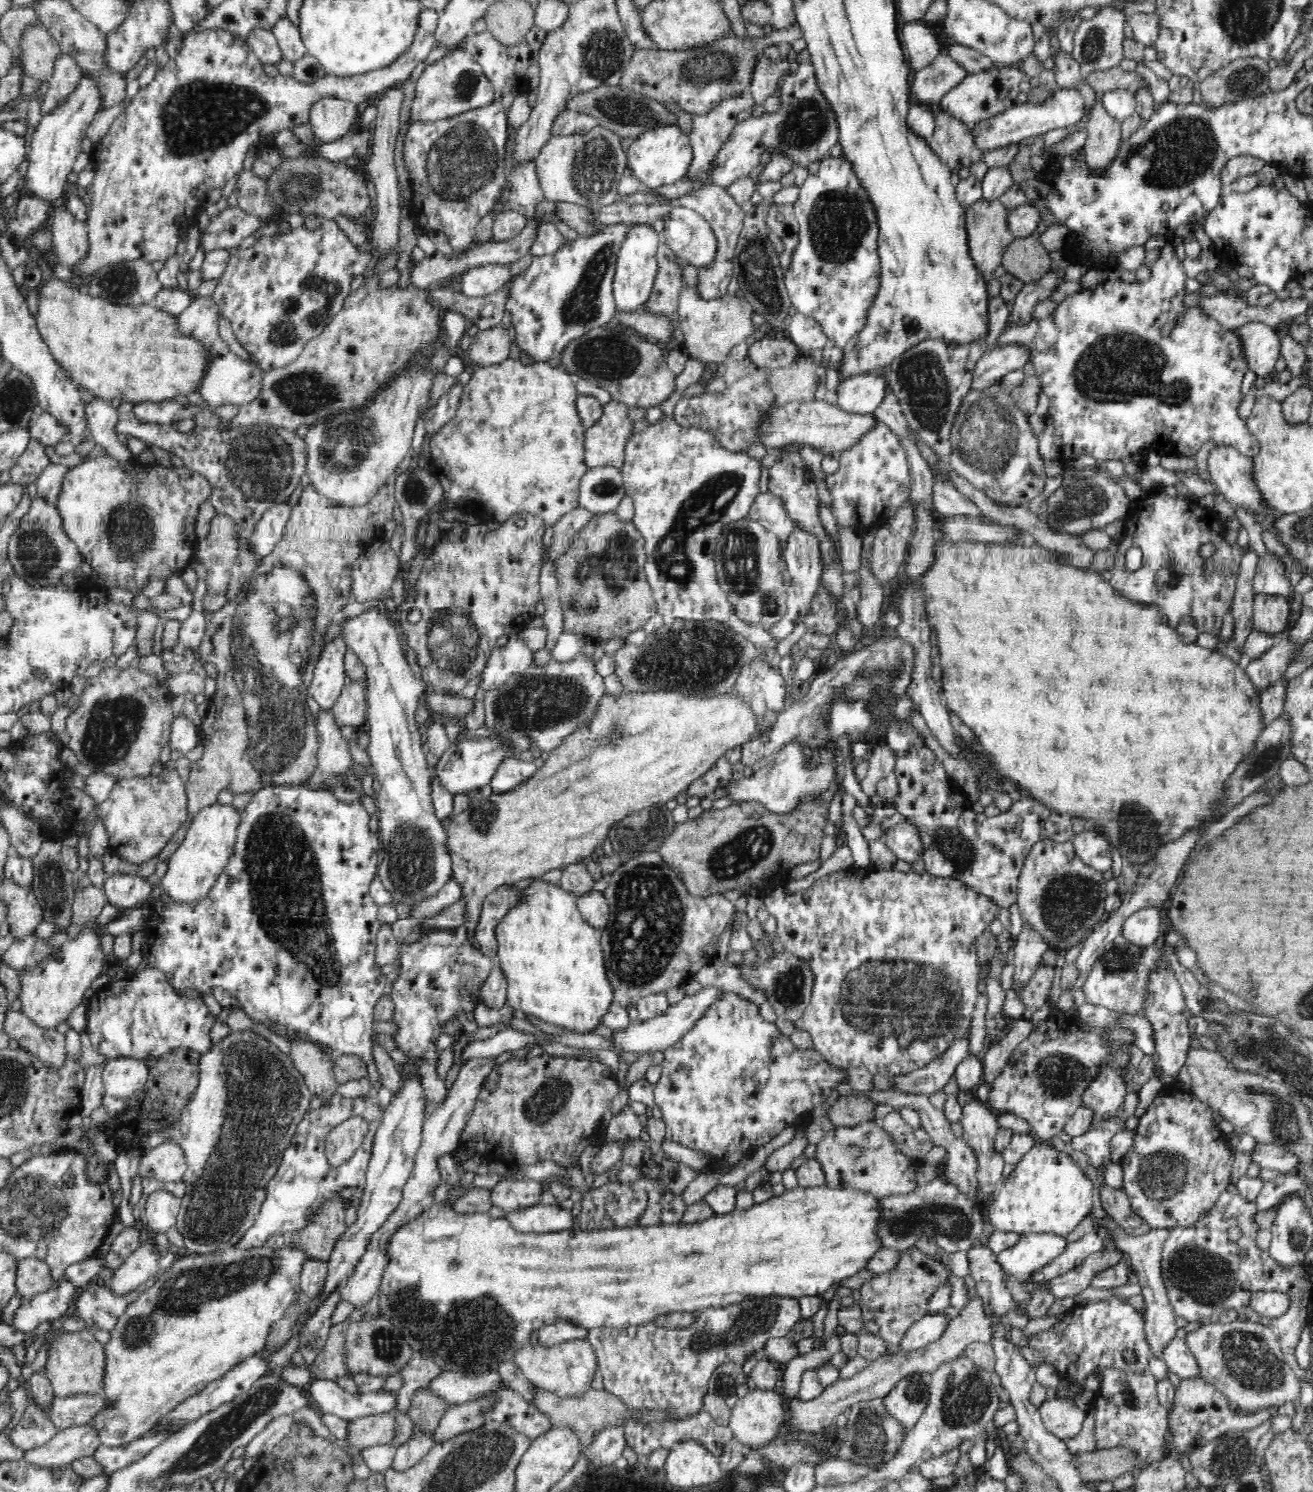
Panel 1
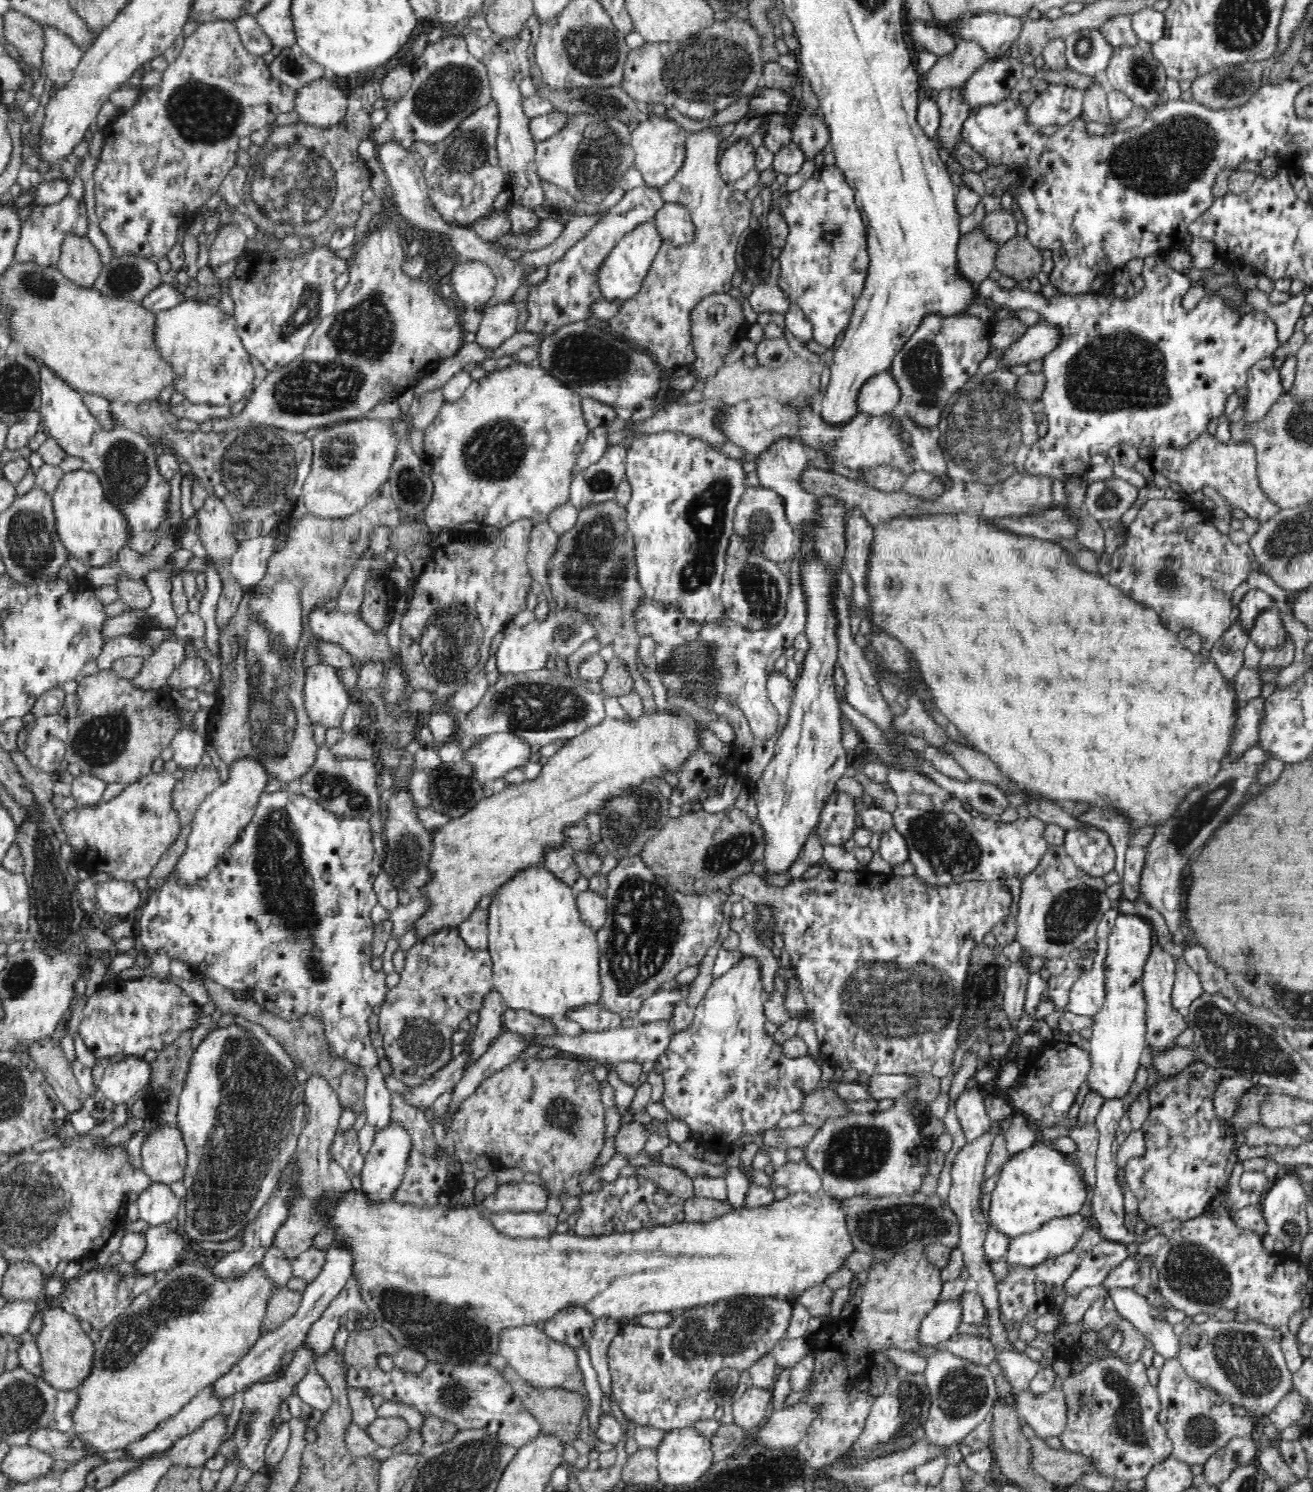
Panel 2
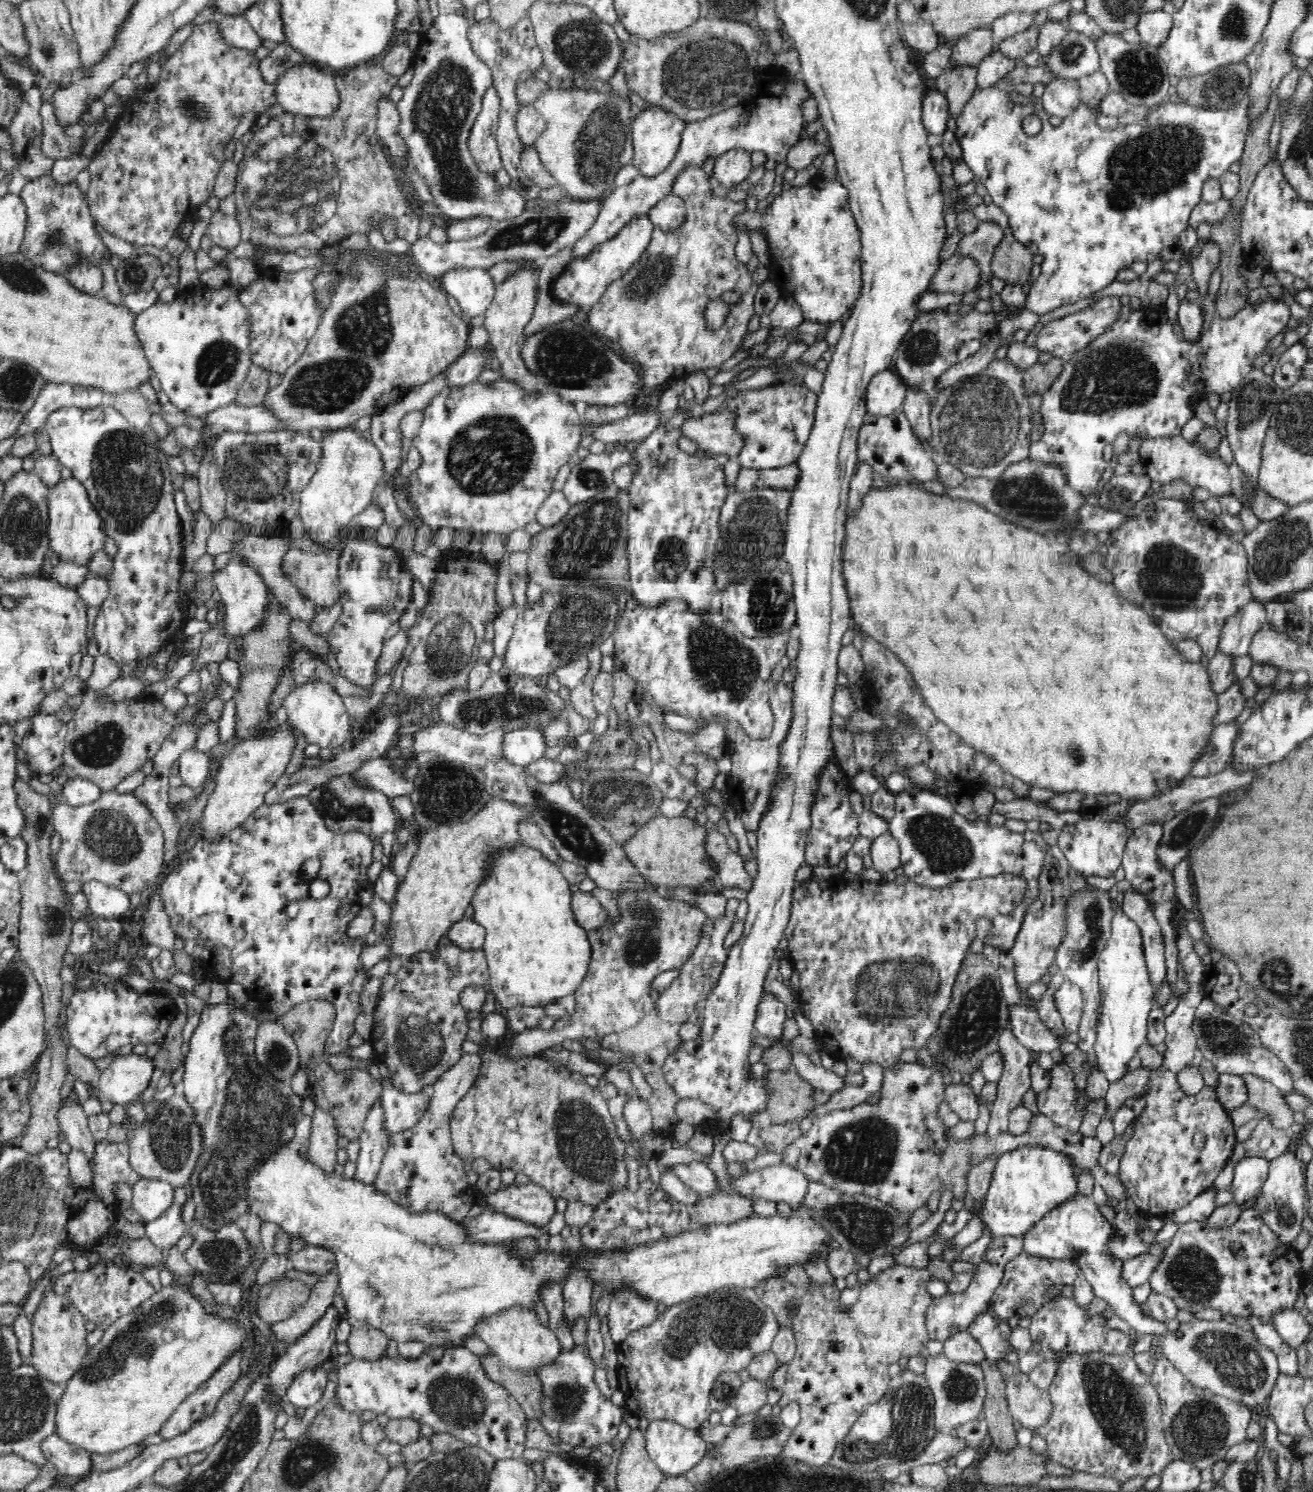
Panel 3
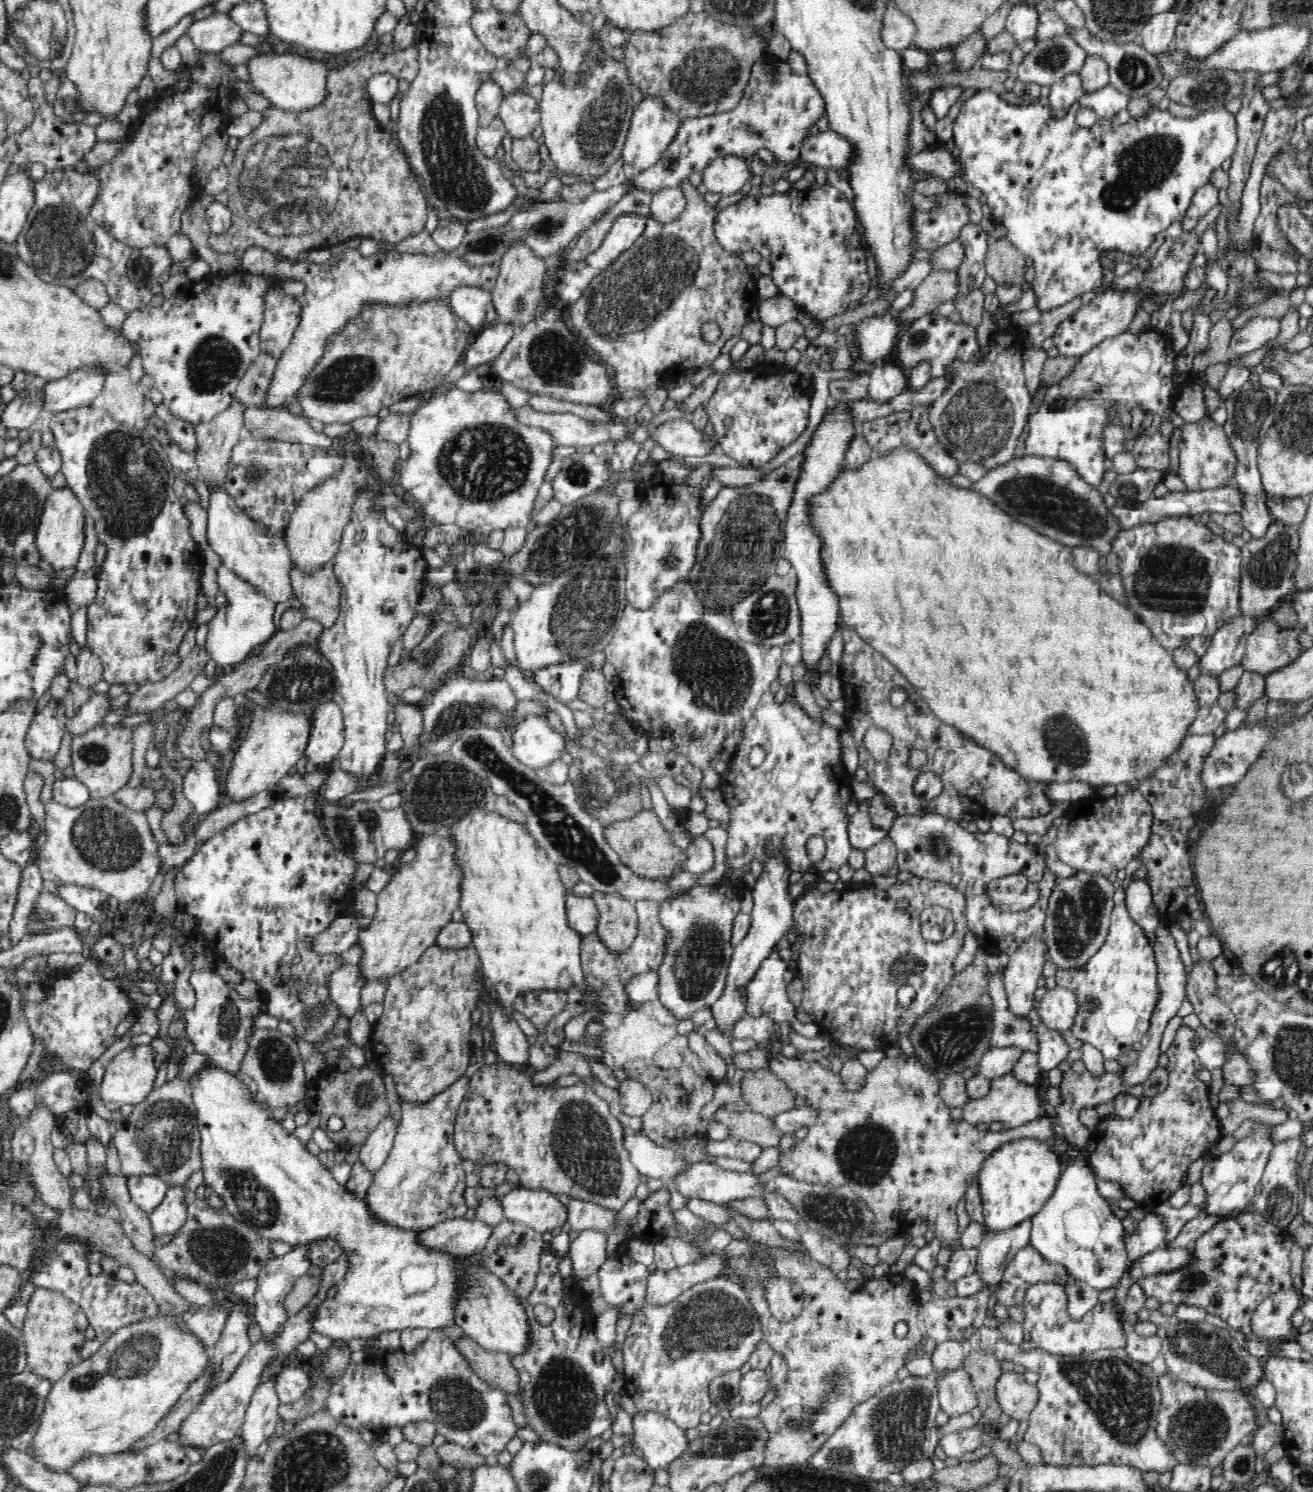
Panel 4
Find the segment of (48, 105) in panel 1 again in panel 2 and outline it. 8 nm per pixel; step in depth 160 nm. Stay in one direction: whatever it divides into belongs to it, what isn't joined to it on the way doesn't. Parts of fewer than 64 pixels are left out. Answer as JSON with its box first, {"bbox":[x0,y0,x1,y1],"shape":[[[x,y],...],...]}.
{"bbox":[43,27,82,89],"shape":[[[44,27],[46,34],[46,48],[44,48],[43,75],[53,82],[53,89],[61,89],[74,78],[75,68],[78,66],[82,51],[67,37],[52,27]]]}

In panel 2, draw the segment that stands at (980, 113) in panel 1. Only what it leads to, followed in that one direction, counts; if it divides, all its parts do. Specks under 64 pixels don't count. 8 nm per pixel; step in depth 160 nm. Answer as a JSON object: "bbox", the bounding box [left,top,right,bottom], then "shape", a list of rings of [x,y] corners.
{"bbox":[961,56,1024,111],"shape":[[[1010,56],[987,60],[961,87],[962,100],[972,111],[1010,99],[1010,92],[1024,76],[1022,67],[1020,61]]]}

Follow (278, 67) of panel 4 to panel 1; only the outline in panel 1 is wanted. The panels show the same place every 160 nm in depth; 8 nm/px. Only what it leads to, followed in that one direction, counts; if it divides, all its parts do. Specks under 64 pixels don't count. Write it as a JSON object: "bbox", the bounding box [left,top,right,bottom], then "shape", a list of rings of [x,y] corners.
{"bbox":[310,98,361,144],"shape":[[[334,98],[314,102],[310,124],[317,140],[328,144],[352,133],[354,122],[360,122],[361,109],[356,103]]]}

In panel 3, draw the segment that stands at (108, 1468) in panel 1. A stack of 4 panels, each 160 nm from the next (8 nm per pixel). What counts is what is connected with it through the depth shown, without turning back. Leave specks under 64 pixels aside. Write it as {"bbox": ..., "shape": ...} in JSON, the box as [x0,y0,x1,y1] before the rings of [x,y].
{"bbox":[160,1350,245,1440],"shape":[[[245,1350],[239,1351],[229,1362],[226,1362],[218,1373],[212,1374],[185,1402],[178,1406],[176,1412],[169,1416],[160,1427],[160,1438],[168,1440],[184,1434],[198,1420],[212,1416],[220,1400],[237,1384],[241,1376],[241,1361]]]}

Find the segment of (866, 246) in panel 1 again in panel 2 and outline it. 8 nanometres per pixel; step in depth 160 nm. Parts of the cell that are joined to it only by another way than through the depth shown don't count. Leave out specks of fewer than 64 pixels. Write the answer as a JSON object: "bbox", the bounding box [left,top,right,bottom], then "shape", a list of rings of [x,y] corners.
{"bbox":[776,166,870,348],"shape":[[[823,166],[816,170],[800,189],[780,196],[780,207],[786,221],[790,223],[790,234],[786,238],[786,246],[777,256],[780,261],[780,274],[776,283],[790,301],[799,306],[808,320],[811,320],[814,340],[827,348],[836,346],[850,326],[856,302],[862,296],[870,270],[867,232],[862,213],[854,200],[854,189],[850,187],[838,166]]]}

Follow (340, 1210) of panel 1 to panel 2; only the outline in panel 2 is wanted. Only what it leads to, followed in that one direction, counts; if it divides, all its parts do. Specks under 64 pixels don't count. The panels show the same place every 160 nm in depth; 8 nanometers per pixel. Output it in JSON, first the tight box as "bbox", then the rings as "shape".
{"bbox":[274,1073,352,1260],"shape":[[[310,1073],[308,1080],[304,1082],[304,1090],[307,1107],[309,1107],[308,1120],[297,1140],[295,1150],[304,1174],[302,1174],[302,1182],[298,1188],[298,1196],[294,1200],[294,1208],[274,1238],[274,1245],[282,1249],[291,1260],[313,1248],[314,1238],[324,1228],[329,1227],[328,1224],[330,1224],[334,1208],[336,1208],[334,1205],[336,1200],[342,1200],[344,1196],[348,1196],[348,1192],[352,1188],[350,1177],[329,1153],[329,1144],[336,1134],[339,1116],[344,1109],[340,1105],[338,1095],[332,1089],[328,1079],[320,1074]]]}

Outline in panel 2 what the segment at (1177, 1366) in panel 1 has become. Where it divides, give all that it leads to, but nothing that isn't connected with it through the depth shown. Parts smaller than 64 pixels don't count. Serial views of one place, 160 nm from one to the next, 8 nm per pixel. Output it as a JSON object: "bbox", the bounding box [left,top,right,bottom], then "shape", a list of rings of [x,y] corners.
{"bbox":[1107,1288,1182,1361],"shape":[[[1112,1288],[1107,1294],[1112,1297],[1118,1313],[1134,1323],[1146,1340],[1152,1342],[1156,1353],[1165,1361],[1178,1361],[1182,1351],[1180,1336],[1174,1334],[1170,1323],[1157,1316],[1144,1296],[1133,1288]]]}

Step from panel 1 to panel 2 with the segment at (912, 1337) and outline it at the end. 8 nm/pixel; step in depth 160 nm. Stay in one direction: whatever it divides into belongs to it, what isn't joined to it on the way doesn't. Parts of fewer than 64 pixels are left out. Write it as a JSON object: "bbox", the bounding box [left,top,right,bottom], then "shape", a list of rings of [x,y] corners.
{"bbox":[918,1298,961,1351],"shape":[[[959,1298],[938,1302],[920,1324],[920,1330],[918,1330],[920,1348],[926,1348],[929,1351],[938,1349],[942,1343],[946,1343],[956,1335],[955,1330],[961,1322]]]}

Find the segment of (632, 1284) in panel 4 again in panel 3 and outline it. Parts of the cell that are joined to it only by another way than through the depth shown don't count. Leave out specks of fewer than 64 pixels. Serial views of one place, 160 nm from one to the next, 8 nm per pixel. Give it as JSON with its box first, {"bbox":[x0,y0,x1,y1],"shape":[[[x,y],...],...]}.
{"bbox":[609,1290,658,1343],"shape":[[[622,1290],[610,1298],[609,1328],[612,1341],[618,1343],[634,1330],[651,1326],[658,1321],[658,1308],[649,1300],[643,1300],[631,1290]]]}

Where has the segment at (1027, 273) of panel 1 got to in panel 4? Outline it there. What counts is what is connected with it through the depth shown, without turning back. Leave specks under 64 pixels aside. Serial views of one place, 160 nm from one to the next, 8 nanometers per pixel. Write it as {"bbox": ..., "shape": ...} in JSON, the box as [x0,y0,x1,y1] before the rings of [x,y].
{"bbox":[984,236,1026,287],"shape":[[[1006,236],[988,242],[984,265],[997,285],[1011,287],[1024,281],[1026,256]]]}

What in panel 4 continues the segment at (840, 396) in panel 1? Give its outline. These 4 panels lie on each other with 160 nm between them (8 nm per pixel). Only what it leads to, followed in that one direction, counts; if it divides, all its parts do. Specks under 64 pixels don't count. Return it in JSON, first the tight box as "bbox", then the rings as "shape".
{"bbox":[867,364,907,405],"shape":[[[882,364],[869,374],[867,398],[876,405],[888,405],[907,390],[907,373],[896,365]]]}

